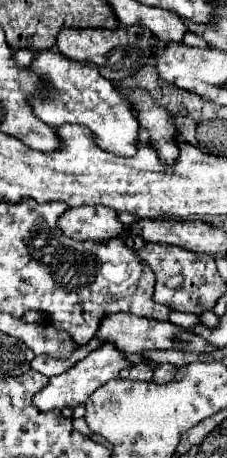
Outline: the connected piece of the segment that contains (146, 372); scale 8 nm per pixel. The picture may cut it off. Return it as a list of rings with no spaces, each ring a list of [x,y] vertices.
[[[136,364],[136,366],[130,366],[126,370],[122,370],[122,378],[130,378],[130,380],[146,380],[150,382],[152,380],[152,366],[150,364]]]

